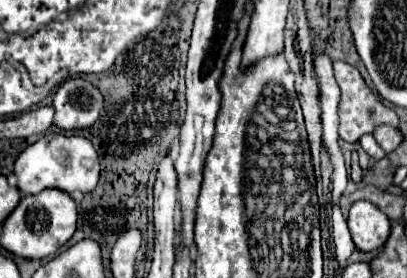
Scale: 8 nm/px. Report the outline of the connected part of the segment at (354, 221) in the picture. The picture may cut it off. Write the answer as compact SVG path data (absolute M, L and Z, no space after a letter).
M357 200L349 210L347 222L355 246L363 252L377 250L391 234L389 218L369 200Z

